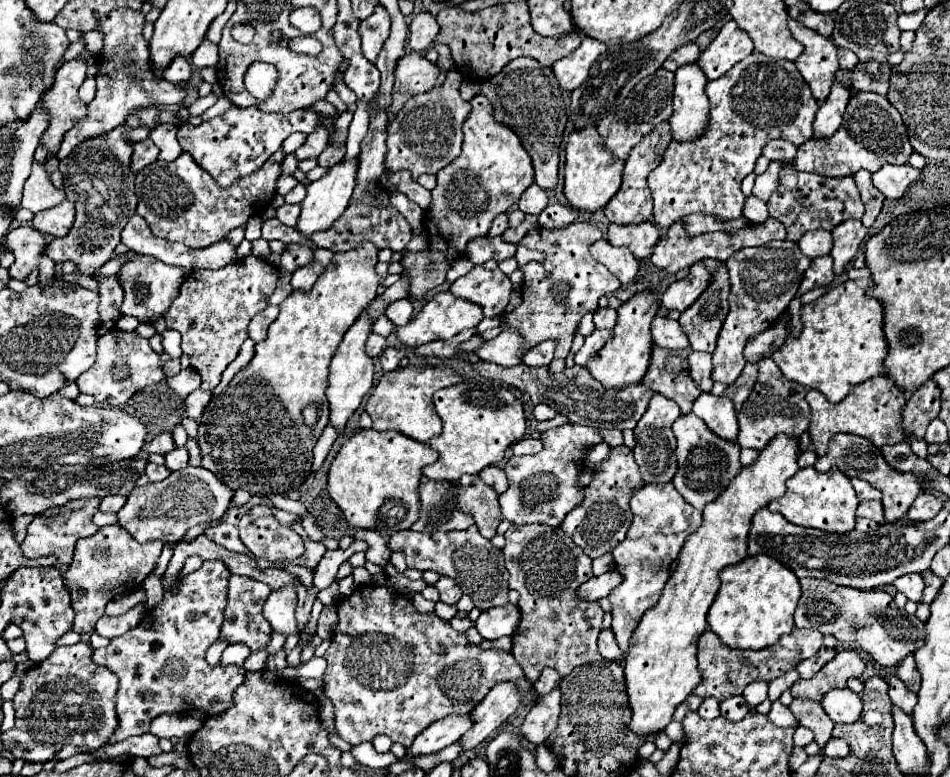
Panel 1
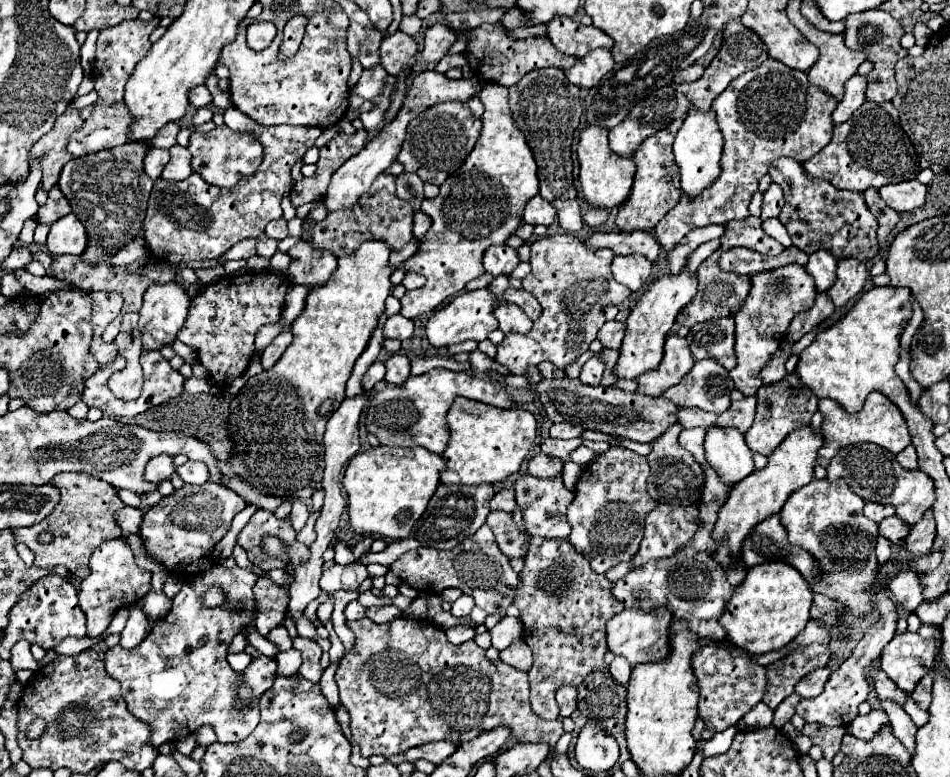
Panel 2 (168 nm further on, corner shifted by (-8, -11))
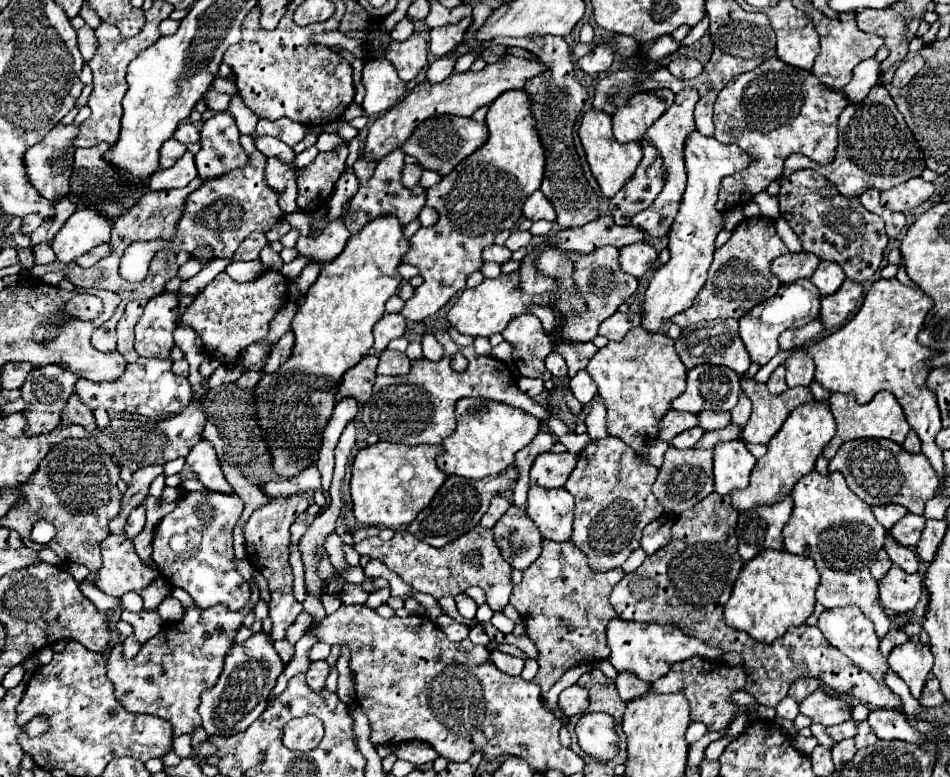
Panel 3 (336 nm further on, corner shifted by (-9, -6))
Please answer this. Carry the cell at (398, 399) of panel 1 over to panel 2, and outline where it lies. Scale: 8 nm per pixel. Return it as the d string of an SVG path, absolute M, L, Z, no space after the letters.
M479 350L471 352L469 362L471 362L471 368L477 372L475 376L469 376L465 372L435 368L429 374L411 376L401 386L393 386L385 380L377 382L371 392L367 410L365 410L367 430L371 434L375 434L379 438L379 442L385 446L399 446L399 448L421 446L421 448L427 448L429 452L443 454L443 450L447 448L447 442L449 442L449 426L447 426L445 414L447 414L449 406L453 404L453 400L457 396L461 396L461 392L467 392L465 398L481 400L485 404L493 404L497 408L511 408L509 394L499 384L491 382L487 376L481 376L487 370L497 370L501 374L509 374L509 370Z

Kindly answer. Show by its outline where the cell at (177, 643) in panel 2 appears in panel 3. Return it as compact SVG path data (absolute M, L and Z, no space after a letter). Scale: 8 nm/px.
M250 585L250 605L246 605L246 609L240 609L238 613L226 609L224 605L216 605L210 609L186 609L186 615L180 623L164 623L160 633L150 639L148 643L142 645L140 653L126 661L122 657L122 645L114 645L108 651L108 679L114 683L114 697L120 701L120 705L124 709L128 709L130 713L148 713L148 715L156 715L160 719L166 719L172 727L174 727L174 737L182 735L182 733L192 733L194 727L200 727L200 717L196 713L198 705L200 705L200 693L208 687L214 685L214 681L218 679L218 675L222 673L224 667L224 657L230 651L234 637L242 625L242 619L248 611L254 609L254 605L258 603L260 591L256 585Z

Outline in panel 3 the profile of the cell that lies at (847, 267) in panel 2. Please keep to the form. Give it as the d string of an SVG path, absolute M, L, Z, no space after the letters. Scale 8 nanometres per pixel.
M846 279L844 285L830 297L822 297L820 321L826 329L844 323L844 319L854 311L856 301L862 295L862 283Z

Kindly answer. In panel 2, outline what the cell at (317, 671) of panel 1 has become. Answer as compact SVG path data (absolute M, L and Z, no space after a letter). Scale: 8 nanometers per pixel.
M331 619L324 623L324 626L329 631L329 640L331 640L331 664L337 664L337 662L341 660L343 652L345 652L345 646L343 646L343 642L337 638Z

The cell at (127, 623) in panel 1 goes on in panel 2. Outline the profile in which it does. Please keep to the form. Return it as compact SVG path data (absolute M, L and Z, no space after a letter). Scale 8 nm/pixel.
M131 606L131 614L129 614L129 620L125 624L125 630L121 632L121 642L119 644L123 648L135 648L137 644L143 642L147 632L149 632L147 616L141 612L139 606Z

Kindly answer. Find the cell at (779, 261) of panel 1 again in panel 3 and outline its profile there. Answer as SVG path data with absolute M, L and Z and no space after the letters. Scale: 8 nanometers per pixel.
M800 279L794 283L784 283L778 293L756 305L748 315L744 315L740 323L740 337L750 353L750 359L758 365L766 365L776 353L778 353L778 337L782 331L790 327L804 327L806 323L814 321L820 313L820 293L814 289L814 283L810 279Z

